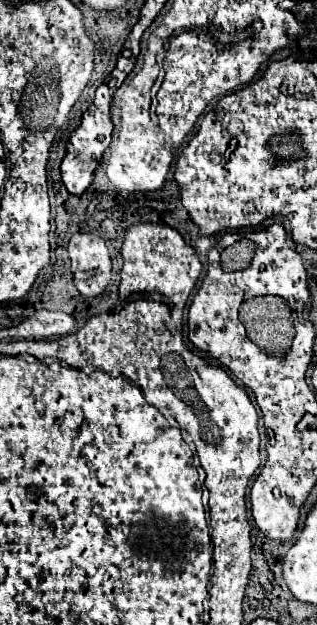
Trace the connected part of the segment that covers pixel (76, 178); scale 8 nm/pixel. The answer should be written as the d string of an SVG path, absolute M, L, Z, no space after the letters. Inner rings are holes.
M103 86L97 90L95 94L95 102L89 106L89 110L83 114L81 118L81 126L71 134L69 138L69 144L67 144L67 154L61 162L61 178L63 178L63 184L65 188L79 196L83 194L91 182L93 182L93 172L95 168L99 166L99 160L105 152L105 148L111 144L111 132L113 132L113 120L111 120L111 94L109 90ZM91 156L97 156L97 160L93 160Z

